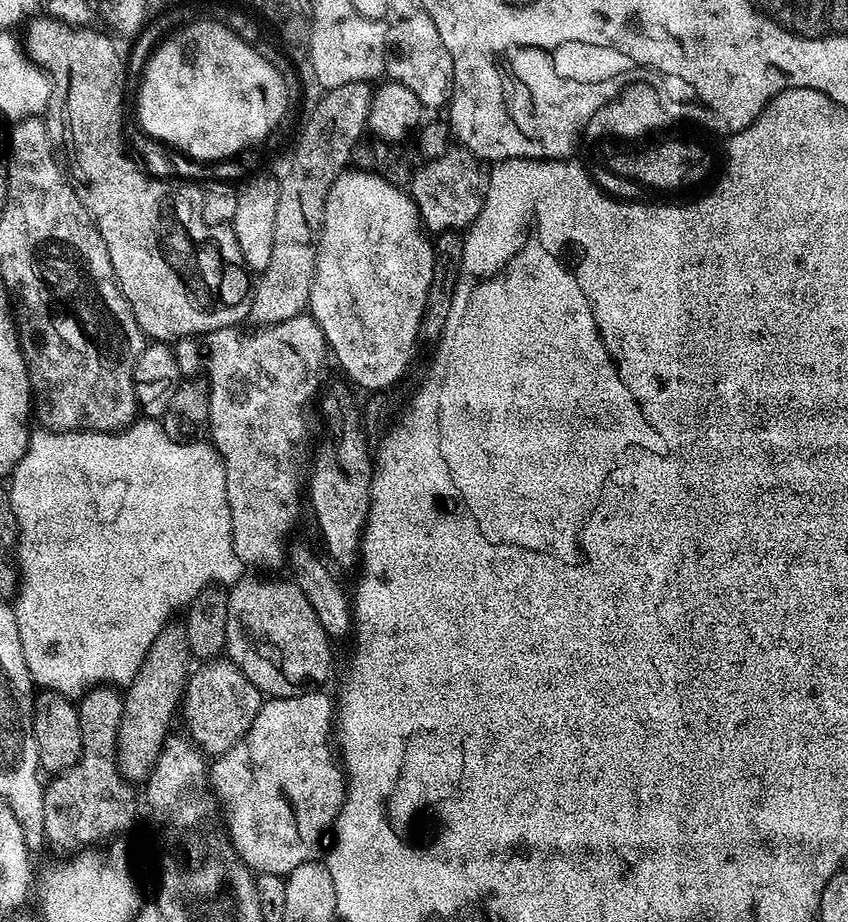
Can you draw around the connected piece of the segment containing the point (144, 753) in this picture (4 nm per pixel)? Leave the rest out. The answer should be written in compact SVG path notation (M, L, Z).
M163 631L151 644L138 674L124 692L124 712L119 723L119 736L116 743L116 760L125 779L145 779L153 763L157 760L164 742L167 740L170 722L178 710L188 677L186 664L189 660L187 644L176 633Z

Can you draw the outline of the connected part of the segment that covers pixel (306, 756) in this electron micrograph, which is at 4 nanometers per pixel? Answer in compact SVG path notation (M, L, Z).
M309 690L301 692L299 696L278 696L265 699L258 710L258 718L254 718L250 730L246 730L244 737L230 750L226 750L221 756L215 757L211 761L210 786L226 809L226 826L230 831L232 843L236 845L236 851L240 853L241 860L252 869L253 873L269 872L270 874L287 877L289 872L292 872L298 866L302 866L302 862L320 860L322 853L325 851L326 841L336 827L336 819L344 806L344 798L346 795L346 773L341 761L338 759L337 753L334 751L332 708L334 712L333 697L331 700L324 693L324 690Z

